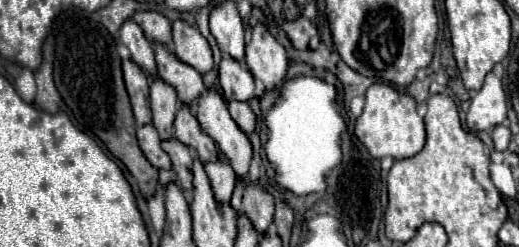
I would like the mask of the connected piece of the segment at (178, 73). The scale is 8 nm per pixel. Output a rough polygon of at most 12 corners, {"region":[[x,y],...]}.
{"region":[[155,44],[159,78],[185,106],[205,92],[201,74]]}

